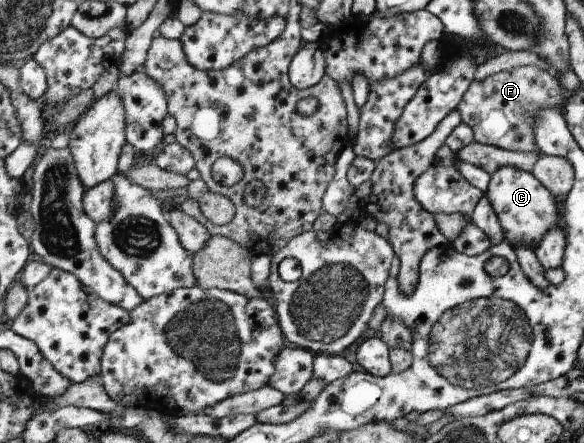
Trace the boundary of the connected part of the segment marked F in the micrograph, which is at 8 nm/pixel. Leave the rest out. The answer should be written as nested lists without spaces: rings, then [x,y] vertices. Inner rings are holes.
[[[517,66],[507,71],[490,75],[482,80],[473,80],[463,92],[457,104],[461,122],[466,123],[473,132],[473,139],[512,152],[538,152],[534,142],[534,125],[542,108],[561,107],[566,93],[555,75],[540,67]]]

